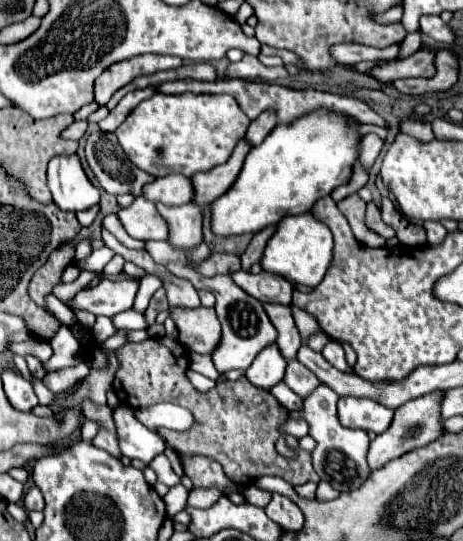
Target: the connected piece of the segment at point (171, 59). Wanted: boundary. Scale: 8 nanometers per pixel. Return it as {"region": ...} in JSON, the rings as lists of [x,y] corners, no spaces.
{"region":[[[136,56],[136,58],[130,58],[130,60],[116,62],[116,64],[108,66],[96,78],[96,82],[94,82],[96,102],[100,106],[104,106],[118,88],[128,84],[136,76],[152,74],[152,72],[168,70],[168,68],[178,68],[180,64],[182,64],[182,60],[176,58],[176,56]]]}

